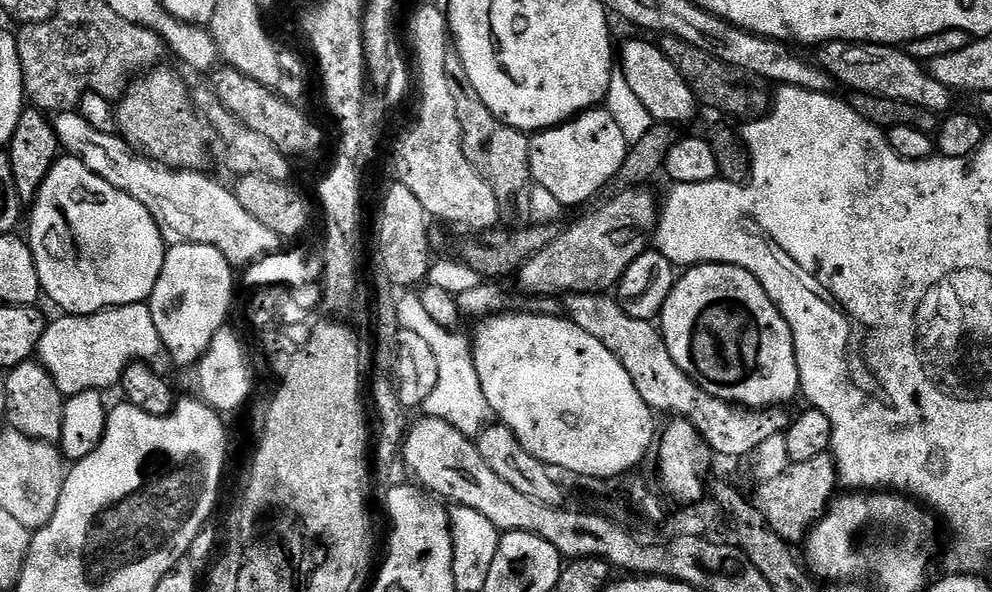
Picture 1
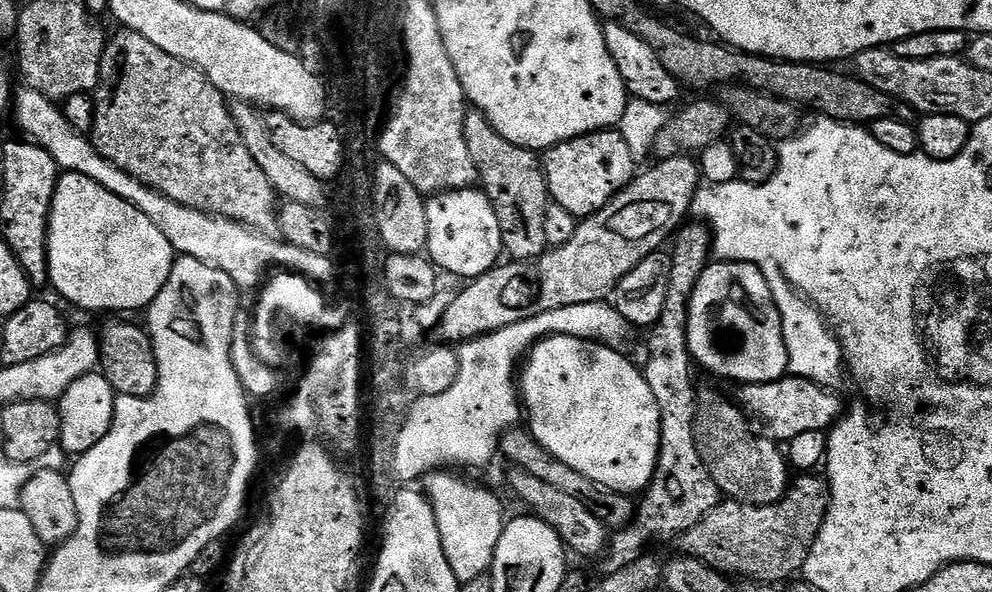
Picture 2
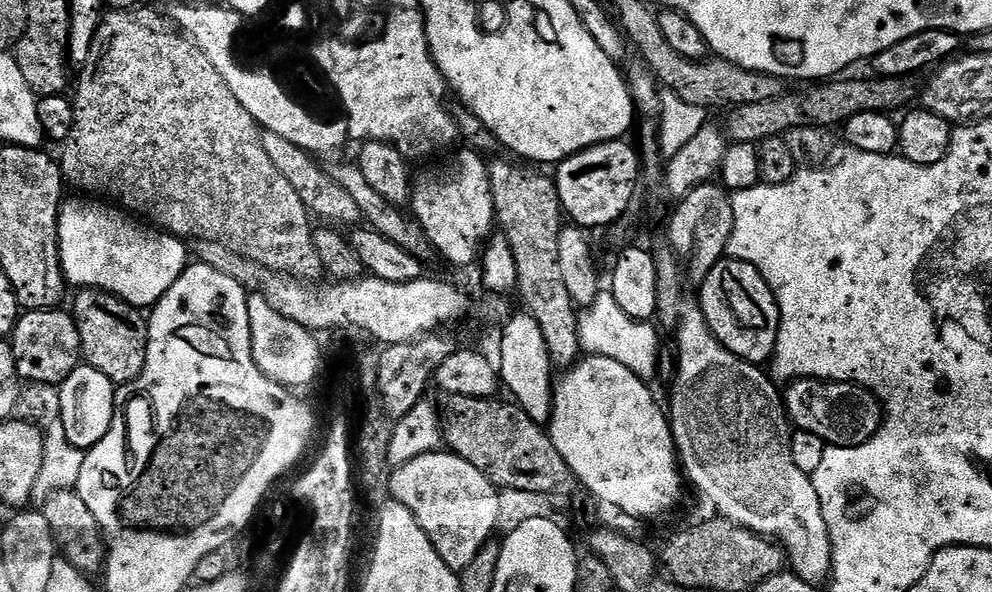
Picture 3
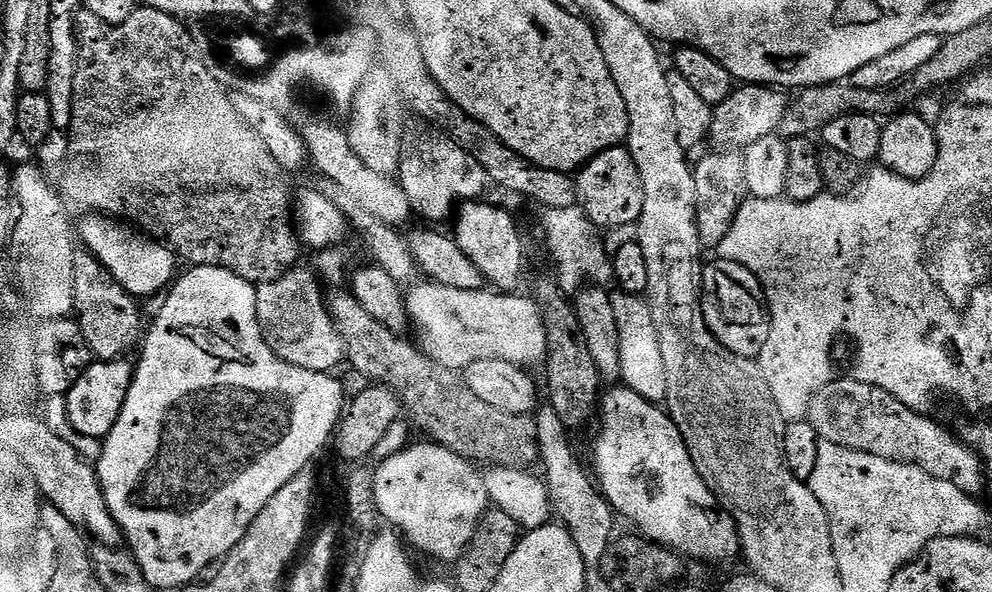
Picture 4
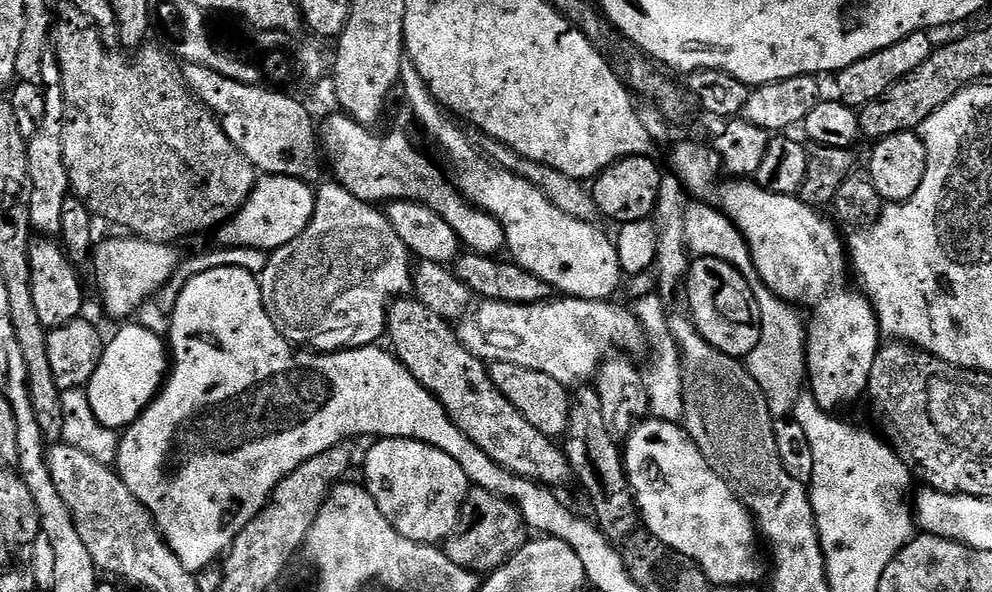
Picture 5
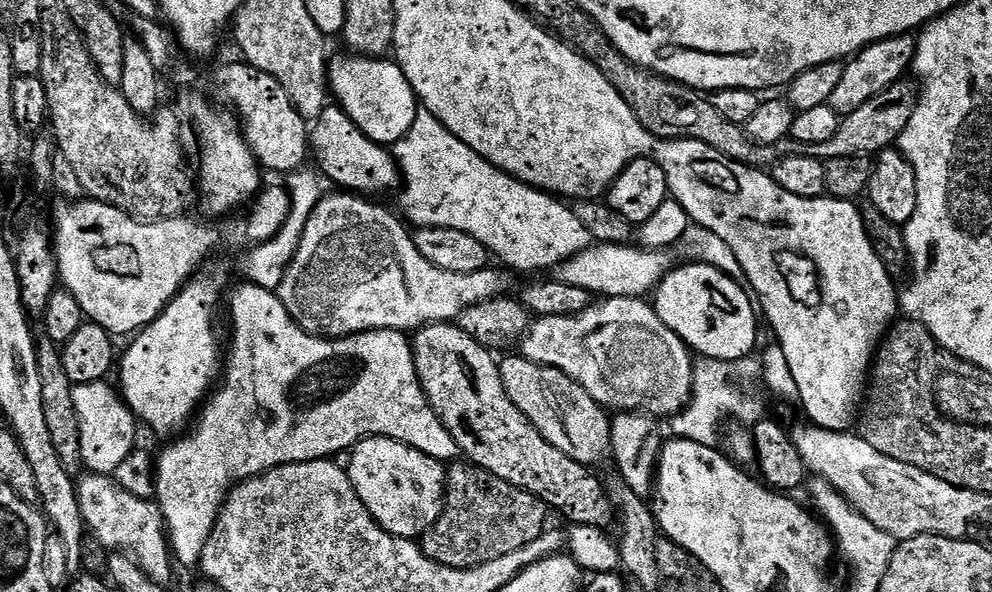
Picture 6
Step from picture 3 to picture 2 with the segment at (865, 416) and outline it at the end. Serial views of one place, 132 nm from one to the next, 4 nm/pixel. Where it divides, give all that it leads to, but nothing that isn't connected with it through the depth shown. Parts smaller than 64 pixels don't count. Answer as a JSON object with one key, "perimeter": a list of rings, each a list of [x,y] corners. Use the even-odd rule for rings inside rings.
{"perimeter":[[[785,374],[774,382],[745,384],[739,392],[743,411],[753,412],[764,423],[763,431],[777,442],[787,442],[807,432],[827,433],[842,415],[842,400],[837,393],[801,376]]]}

